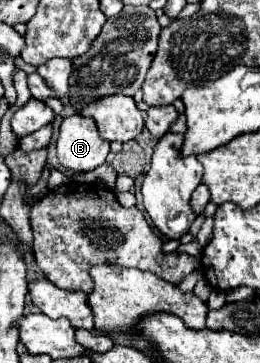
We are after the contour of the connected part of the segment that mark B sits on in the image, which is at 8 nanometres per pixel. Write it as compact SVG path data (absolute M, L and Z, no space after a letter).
M72 114L64 118L56 144L58 160L64 168L86 172L102 166L110 152L110 142L98 136L94 120Z

